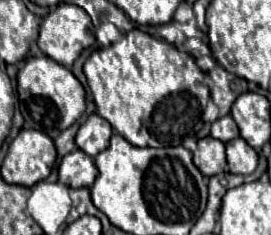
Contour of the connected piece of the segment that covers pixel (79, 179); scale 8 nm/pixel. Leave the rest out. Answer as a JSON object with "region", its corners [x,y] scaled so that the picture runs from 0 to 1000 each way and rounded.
{"region":[[[273,634],[258,660],[244,660],[214,711],[214,762],[244,796],[295,804],[295,796],[339,796],[347,762],[362,745],[362,719],[332,660],[317,660],[295,634]]]}

